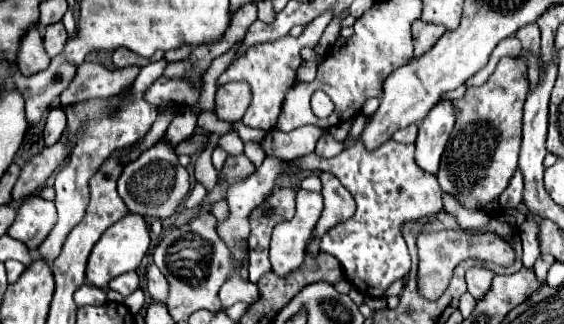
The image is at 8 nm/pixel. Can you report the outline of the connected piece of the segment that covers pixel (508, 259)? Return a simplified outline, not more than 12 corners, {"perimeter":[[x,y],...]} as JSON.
{"perimeter":[[422,233],[420,293],[430,301],[466,259],[502,267],[512,247],[494,233]]}

